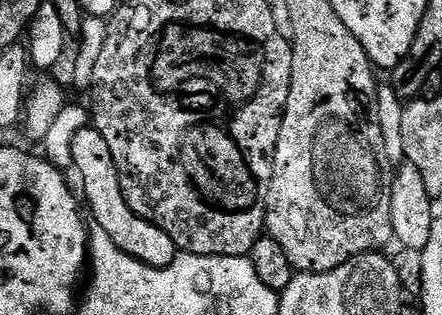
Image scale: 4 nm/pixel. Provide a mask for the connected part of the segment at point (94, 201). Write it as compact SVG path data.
M93 126L86 127L72 139L71 148L73 171L78 172L78 180L82 183L81 195L84 197L88 212L90 207L90 212L94 215L93 223L101 226L108 234L108 238L112 238L112 242L116 242L116 246L124 250L124 254L153 268L167 268L174 261L174 257L179 255L179 250L172 242L172 238L168 238L168 234L160 230L160 226L140 218L134 213L132 206L128 206L122 193L112 150L108 150L108 142L104 142L104 134L100 134L100 130L96 130Z

